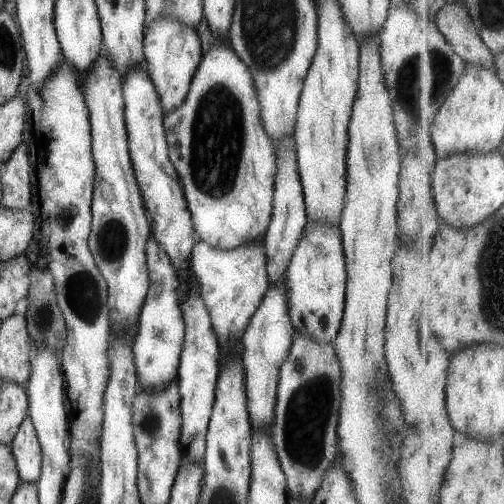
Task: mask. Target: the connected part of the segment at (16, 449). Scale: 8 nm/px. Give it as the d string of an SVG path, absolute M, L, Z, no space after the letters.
M26 415L10 443L20 481L35 484L40 474L41 450L32 421Z

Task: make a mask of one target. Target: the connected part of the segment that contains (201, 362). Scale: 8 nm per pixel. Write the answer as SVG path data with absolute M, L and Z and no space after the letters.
M187 269L182 280L184 286L180 290L179 296L184 338L176 375L181 414L178 446L181 452L181 463L201 464L206 448L205 438L211 417L214 389L220 368L220 345L216 333L212 330L210 317L200 294L198 278L194 276L191 269Z

